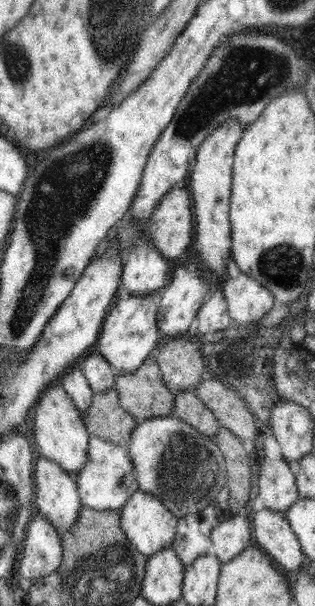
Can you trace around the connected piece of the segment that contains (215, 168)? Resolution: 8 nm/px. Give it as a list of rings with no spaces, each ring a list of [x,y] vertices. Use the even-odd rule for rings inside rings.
[[[226,119],[220,127],[214,129],[196,152],[193,174],[188,184],[192,202],[193,216],[197,221],[197,232],[194,234],[194,252],[200,256],[206,272],[224,272],[231,256],[232,228],[230,227],[230,195],[232,188],[232,169],[235,149],[242,138],[244,128],[234,119]]]

